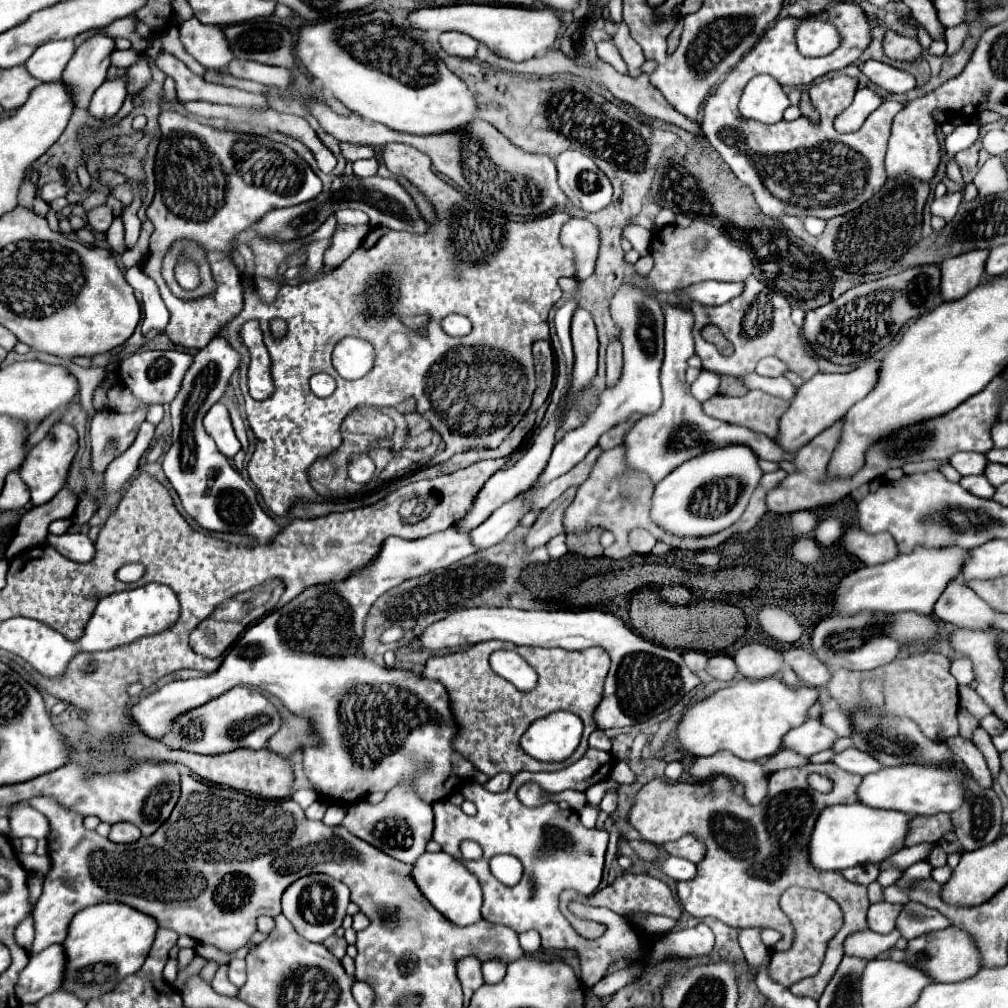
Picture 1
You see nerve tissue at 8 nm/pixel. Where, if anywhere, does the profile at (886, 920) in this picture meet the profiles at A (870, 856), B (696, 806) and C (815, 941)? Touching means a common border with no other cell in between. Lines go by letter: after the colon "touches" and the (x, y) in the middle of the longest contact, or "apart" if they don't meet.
A: apart
B: touches (865, 916)
C: apart

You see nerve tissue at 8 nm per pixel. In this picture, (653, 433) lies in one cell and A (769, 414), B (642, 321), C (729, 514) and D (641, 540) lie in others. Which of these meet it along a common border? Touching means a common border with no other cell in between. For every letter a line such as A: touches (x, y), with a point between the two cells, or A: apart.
A: touches (734, 423)
B: touches (660, 368)
C: touches (706, 453)
D: apart

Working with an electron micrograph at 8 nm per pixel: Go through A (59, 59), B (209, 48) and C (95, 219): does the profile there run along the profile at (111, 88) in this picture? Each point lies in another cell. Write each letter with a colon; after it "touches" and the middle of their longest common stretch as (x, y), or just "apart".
A: apart
B: apart
C: apart

